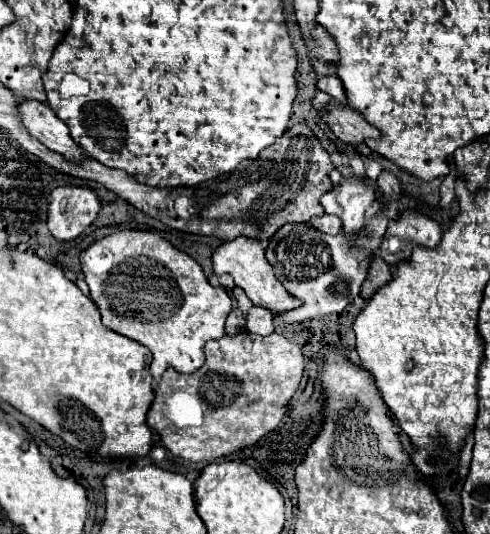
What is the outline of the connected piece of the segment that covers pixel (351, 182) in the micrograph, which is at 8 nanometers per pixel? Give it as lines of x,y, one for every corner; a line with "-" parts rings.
360,176
344,178
330,192
322,196
322,206
326,214
336,214
344,224
344,234
358,234
366,220
366,210
376,200
374,186

